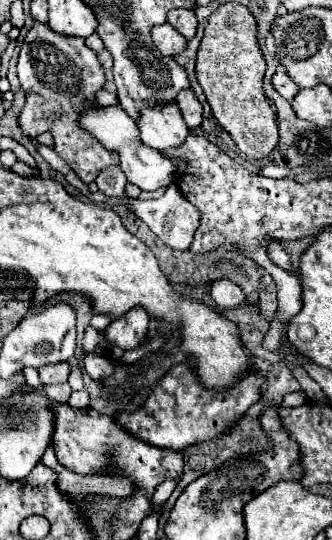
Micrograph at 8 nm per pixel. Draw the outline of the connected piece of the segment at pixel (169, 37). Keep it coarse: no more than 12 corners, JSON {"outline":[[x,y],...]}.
{"outline":[[168,23],[152,27],[152,41],[162,55],[186,47]]}

